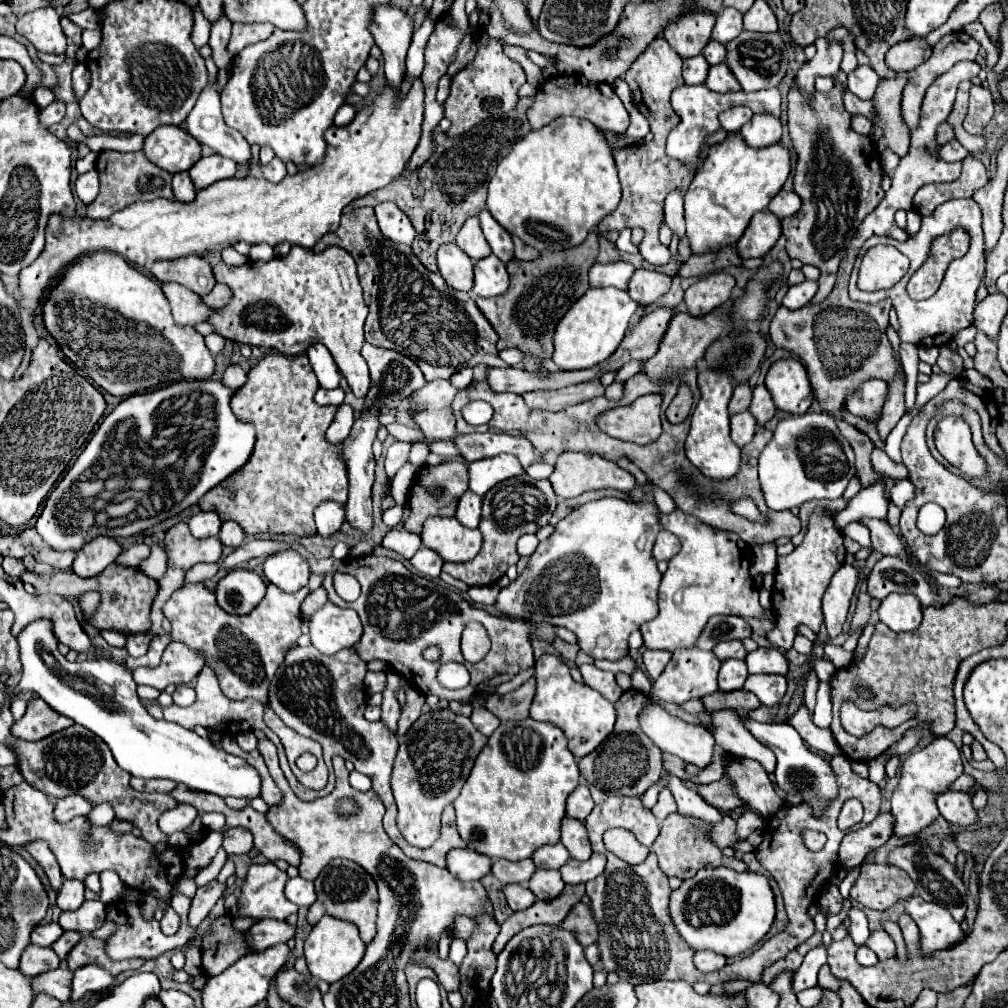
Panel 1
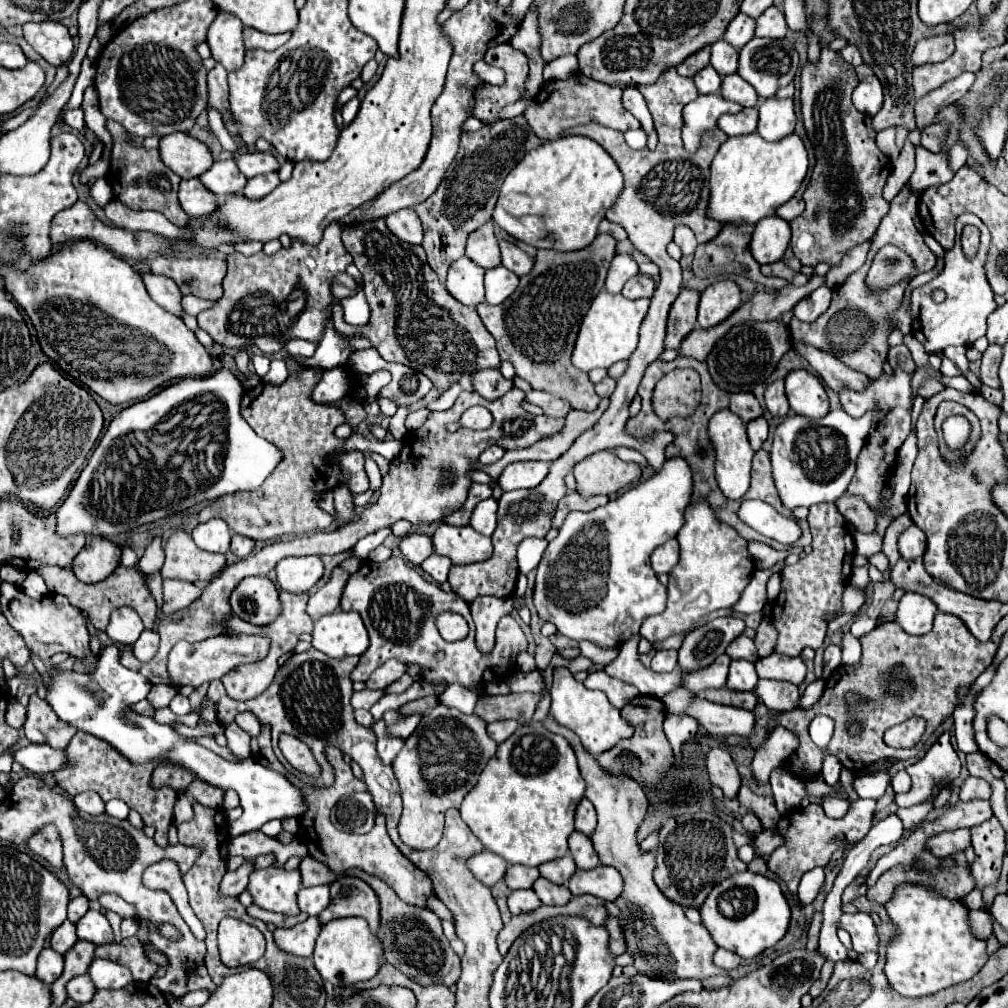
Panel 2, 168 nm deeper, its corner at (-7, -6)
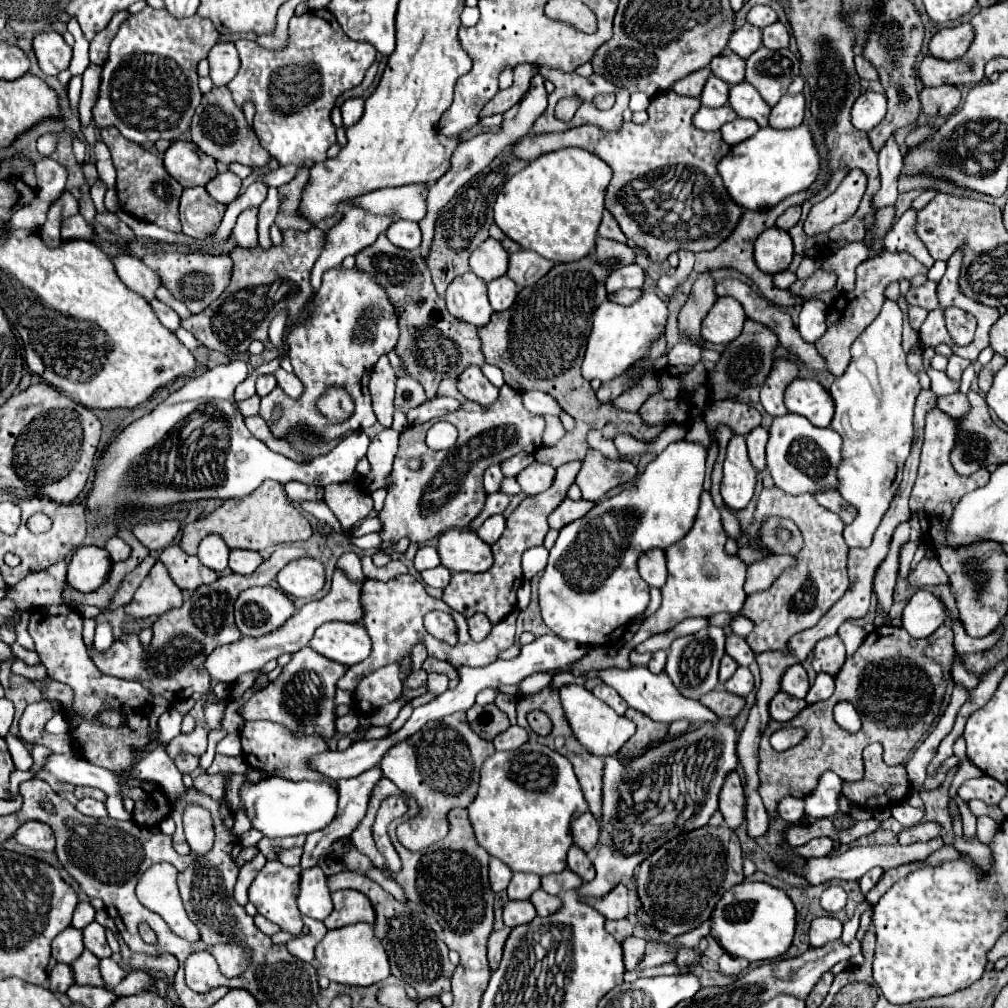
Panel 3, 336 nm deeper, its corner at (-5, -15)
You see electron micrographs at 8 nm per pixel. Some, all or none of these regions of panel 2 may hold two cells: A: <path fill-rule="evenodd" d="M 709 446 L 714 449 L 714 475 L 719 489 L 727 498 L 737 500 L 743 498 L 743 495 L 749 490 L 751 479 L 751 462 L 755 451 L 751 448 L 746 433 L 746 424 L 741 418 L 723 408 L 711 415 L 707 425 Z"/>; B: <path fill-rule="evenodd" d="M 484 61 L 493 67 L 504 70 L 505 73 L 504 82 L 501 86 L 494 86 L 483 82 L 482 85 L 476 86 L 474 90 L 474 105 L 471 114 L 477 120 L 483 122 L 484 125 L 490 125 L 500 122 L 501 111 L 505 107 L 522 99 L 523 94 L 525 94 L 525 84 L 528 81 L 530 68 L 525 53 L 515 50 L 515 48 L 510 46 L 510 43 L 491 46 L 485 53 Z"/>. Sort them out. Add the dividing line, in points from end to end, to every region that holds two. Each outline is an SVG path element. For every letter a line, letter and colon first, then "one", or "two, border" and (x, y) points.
A: one
B: one

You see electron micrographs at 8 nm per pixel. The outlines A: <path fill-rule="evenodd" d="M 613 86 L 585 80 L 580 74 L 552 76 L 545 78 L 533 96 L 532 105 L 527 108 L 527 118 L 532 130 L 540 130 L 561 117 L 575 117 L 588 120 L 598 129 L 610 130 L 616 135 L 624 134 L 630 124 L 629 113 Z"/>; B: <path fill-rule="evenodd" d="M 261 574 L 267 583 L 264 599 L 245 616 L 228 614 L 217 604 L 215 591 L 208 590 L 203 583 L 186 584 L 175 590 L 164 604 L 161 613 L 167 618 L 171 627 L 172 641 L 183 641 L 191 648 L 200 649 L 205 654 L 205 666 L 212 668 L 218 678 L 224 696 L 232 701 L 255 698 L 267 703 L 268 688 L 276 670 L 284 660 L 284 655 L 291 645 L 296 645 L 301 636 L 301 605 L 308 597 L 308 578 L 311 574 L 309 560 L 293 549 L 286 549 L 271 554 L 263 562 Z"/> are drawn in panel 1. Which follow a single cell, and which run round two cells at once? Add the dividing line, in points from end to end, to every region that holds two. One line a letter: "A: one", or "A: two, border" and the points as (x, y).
A: one
B: two, border (267, 583), (273, 583), (289, 592), (296, 591), (306, 585)

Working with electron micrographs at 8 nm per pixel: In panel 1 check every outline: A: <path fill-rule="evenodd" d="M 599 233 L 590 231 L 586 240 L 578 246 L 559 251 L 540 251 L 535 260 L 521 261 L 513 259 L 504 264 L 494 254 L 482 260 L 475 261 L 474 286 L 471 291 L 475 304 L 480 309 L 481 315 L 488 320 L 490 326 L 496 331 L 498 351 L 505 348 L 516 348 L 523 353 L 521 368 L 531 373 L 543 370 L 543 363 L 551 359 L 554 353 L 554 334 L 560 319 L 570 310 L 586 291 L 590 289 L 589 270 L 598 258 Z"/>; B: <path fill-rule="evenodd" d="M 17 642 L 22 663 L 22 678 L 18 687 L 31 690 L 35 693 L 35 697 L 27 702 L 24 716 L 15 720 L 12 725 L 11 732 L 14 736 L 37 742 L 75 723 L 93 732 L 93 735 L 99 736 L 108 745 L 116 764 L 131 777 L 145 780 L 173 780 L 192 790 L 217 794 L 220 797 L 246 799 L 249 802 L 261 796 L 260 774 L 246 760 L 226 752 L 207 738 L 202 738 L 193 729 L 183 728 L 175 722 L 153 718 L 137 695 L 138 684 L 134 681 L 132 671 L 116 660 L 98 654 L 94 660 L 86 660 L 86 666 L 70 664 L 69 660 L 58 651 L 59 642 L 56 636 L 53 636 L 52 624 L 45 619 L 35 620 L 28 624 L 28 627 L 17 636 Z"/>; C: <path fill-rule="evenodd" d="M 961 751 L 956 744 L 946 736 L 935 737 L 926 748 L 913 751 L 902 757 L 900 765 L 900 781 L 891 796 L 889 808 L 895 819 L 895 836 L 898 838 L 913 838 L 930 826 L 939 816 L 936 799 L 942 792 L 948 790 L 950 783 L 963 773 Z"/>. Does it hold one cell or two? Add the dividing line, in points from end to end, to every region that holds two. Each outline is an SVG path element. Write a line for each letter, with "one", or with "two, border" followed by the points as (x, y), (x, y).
A: two, border (507, 264), (508, 287), (502, 293), (492, 297), (474, 297)
B: two, border (35, 695), (40, 697), (53, 710), (75, 722)
C: one

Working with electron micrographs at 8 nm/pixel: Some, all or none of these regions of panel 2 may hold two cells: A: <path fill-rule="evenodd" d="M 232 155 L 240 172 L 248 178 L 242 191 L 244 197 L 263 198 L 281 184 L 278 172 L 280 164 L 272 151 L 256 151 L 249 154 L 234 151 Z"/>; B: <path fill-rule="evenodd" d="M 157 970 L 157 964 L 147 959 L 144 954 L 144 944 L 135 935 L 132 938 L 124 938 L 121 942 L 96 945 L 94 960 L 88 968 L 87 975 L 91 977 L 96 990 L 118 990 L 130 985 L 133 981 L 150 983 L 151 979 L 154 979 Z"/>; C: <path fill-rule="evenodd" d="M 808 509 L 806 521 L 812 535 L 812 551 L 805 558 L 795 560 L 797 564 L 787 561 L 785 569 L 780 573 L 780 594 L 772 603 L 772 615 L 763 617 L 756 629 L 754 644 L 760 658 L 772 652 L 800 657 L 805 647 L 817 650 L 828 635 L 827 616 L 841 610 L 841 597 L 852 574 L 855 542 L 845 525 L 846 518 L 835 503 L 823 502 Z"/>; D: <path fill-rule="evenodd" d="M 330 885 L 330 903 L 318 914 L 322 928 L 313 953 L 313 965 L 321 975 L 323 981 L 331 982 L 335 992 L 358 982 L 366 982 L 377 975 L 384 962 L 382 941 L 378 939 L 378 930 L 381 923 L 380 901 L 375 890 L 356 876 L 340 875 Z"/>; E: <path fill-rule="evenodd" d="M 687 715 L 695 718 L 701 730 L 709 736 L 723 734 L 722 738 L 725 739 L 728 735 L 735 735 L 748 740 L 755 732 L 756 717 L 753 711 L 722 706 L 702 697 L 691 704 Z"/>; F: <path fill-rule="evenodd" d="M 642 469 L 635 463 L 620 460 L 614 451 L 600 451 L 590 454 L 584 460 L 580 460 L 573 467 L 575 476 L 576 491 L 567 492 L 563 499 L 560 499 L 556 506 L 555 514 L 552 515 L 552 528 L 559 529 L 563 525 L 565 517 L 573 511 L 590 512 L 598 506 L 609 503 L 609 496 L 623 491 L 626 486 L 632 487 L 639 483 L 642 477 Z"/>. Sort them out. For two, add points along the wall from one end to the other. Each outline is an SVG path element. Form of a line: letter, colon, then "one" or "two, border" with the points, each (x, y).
A: two, border (277, 171), (269, 171), (251, 176), (248, 179)
B: two, border (94, 957), (103, 957), (124, 965), (130, 971), (133, 980)
C: two, border (771, 616), (777, 633), (773, 647), (774, 651)
D: two, border (322, 925), (330, 919), (358, 916), (362, 917), (367, 922), (370, 931), (377, 935)
E: one
F: two, border (576, 491), (583, 497), (600, 494), (608, 496)

